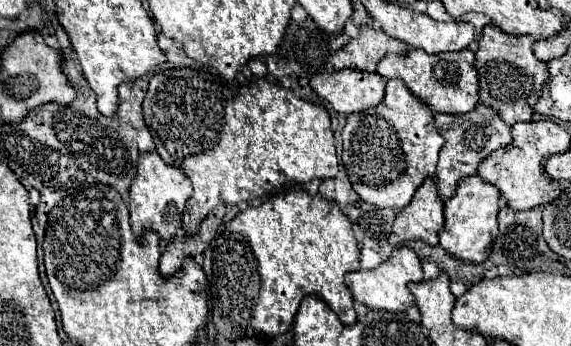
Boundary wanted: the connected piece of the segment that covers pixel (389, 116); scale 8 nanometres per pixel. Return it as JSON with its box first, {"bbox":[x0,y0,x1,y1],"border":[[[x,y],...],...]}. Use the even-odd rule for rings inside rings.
{"bbox":[341,79,443,209],"border":[[[389,79],[383,103],[347,117],[341,131],[343,165],[357,195],[377,207],[403,209],[409,205],[417,187],[435,175],[437,155],[443,147],[433,111],[413,95],[401,79]]]}

